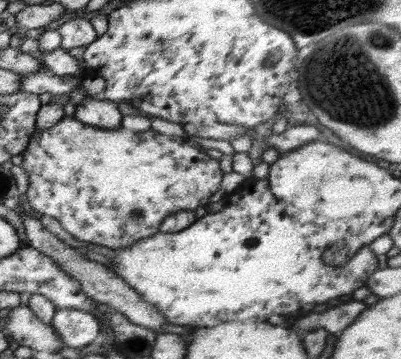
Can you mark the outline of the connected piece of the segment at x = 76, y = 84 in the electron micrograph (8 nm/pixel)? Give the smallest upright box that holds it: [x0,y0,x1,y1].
[21,65,83,95]

